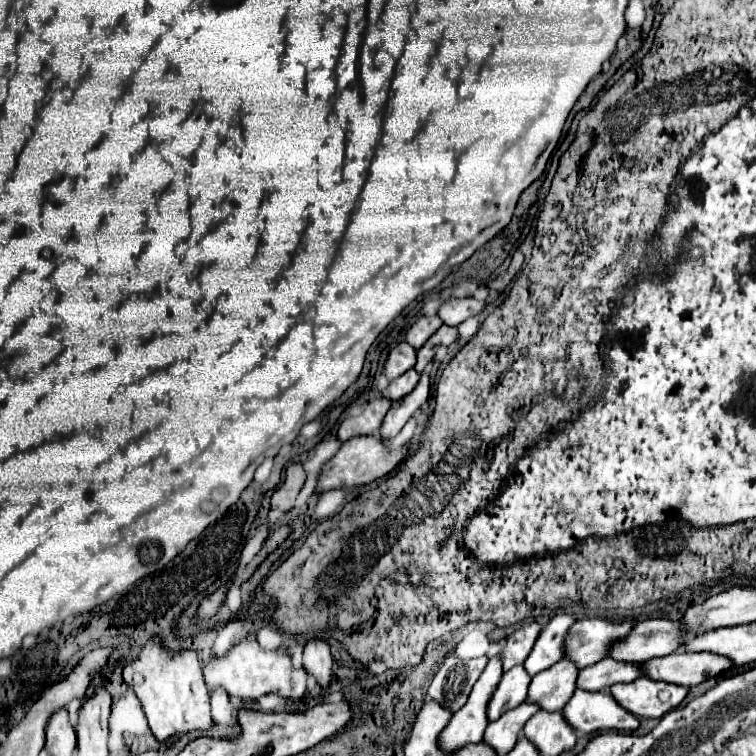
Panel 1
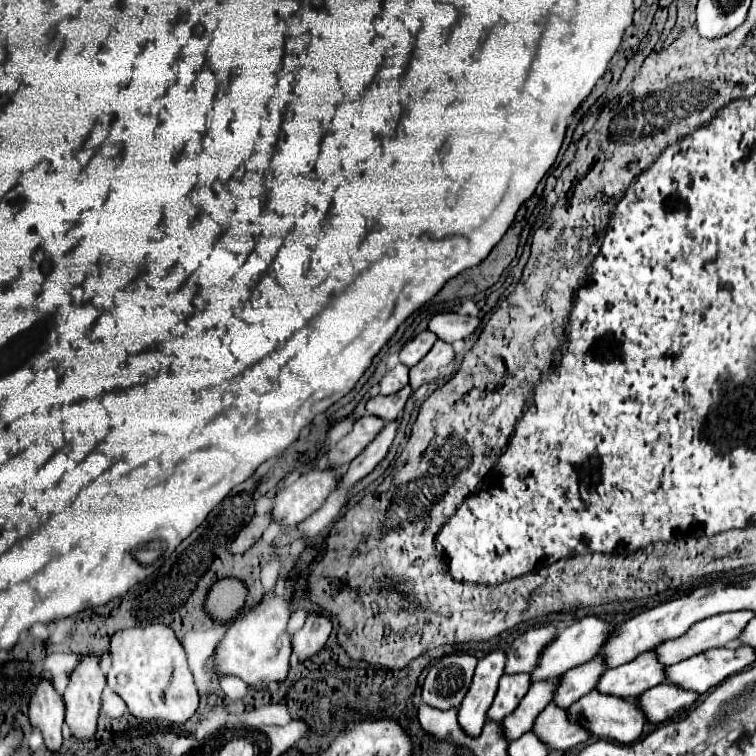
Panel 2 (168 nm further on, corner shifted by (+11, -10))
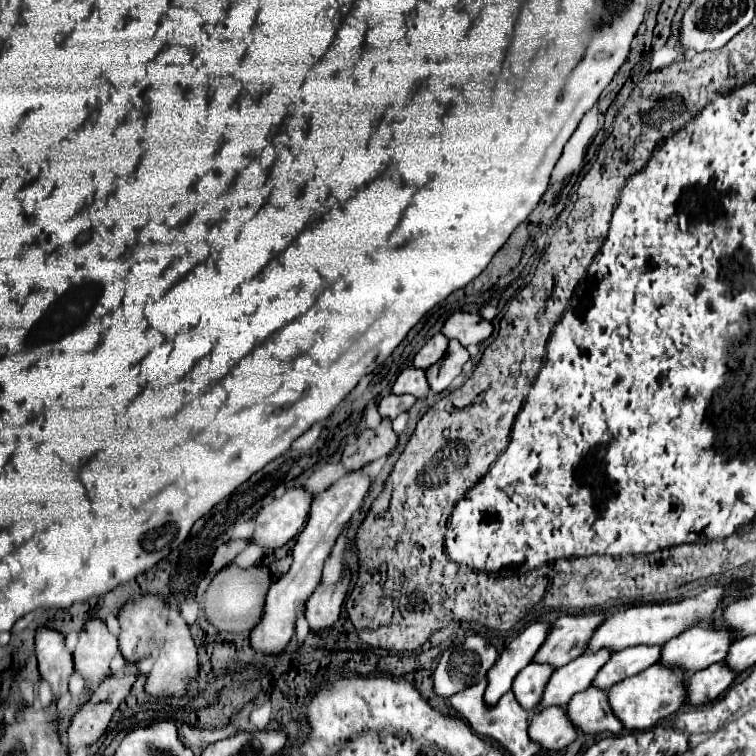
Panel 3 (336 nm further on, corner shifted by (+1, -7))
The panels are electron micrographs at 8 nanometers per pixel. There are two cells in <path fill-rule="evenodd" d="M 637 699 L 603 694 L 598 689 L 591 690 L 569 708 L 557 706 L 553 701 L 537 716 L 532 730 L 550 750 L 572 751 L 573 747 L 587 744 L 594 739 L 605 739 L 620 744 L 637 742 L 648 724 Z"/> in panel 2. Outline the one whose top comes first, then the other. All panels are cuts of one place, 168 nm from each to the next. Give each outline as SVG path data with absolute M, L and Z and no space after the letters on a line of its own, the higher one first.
M598 689L591 690L567 708L568 714L574 721L579 721L594 739L605 739L620 744L632 744L637 742L643 733L644 726L648 724L643 710L639 708L637 699L625 699L621 696L603 694Z
M553 701L537 716L532 730L550 750L572 751L573 747L594 740L582 723L571 719L567 708Z

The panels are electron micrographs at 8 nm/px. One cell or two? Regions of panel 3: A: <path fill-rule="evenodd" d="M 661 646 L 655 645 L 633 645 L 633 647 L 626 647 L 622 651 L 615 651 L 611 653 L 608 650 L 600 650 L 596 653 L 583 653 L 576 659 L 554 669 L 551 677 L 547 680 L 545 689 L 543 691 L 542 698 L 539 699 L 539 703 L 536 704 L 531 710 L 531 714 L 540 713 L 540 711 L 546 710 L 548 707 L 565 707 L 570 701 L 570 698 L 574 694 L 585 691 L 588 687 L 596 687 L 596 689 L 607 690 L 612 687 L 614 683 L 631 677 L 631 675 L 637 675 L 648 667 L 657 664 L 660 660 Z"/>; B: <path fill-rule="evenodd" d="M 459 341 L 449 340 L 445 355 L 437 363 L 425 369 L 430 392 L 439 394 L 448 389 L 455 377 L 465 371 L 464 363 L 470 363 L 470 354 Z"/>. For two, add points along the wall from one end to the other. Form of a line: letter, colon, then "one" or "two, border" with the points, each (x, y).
A: two, border (612, 653), (593, 676), (590, 682), (591, 685)
B: one

